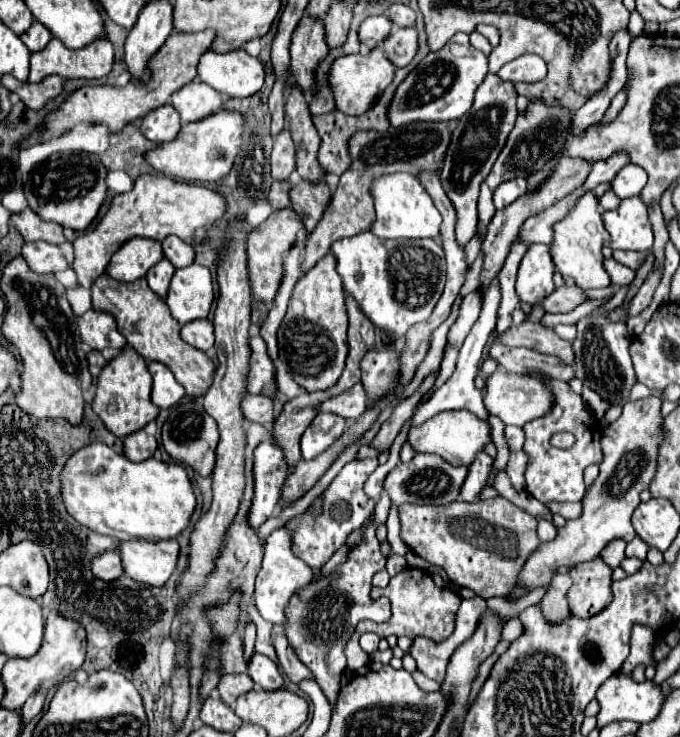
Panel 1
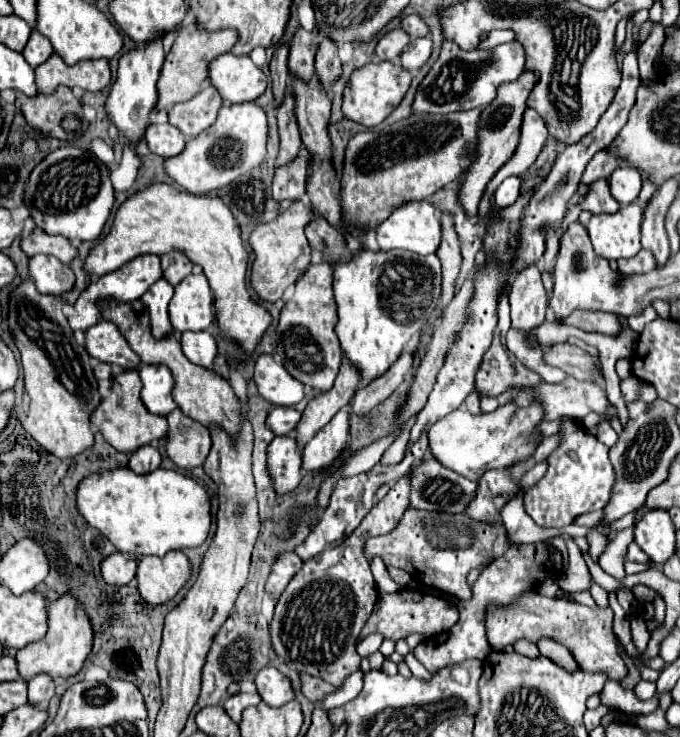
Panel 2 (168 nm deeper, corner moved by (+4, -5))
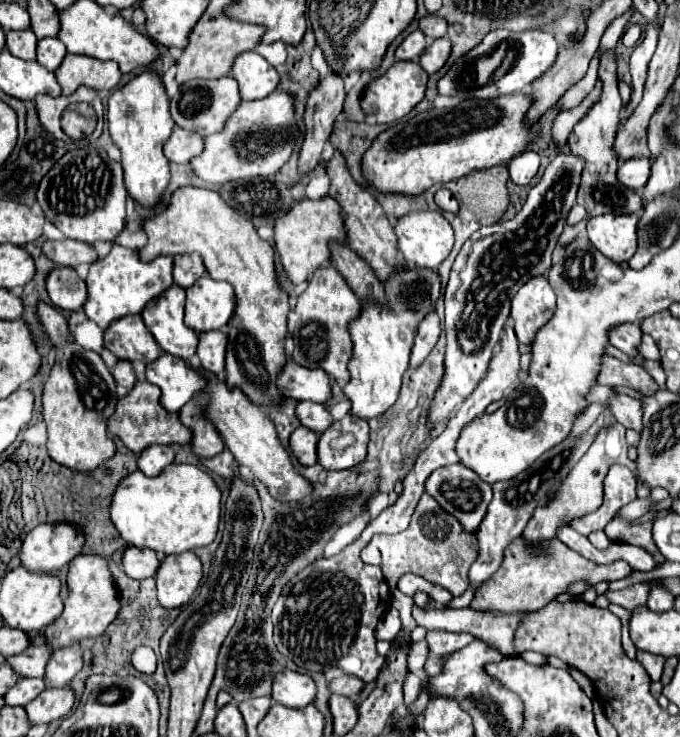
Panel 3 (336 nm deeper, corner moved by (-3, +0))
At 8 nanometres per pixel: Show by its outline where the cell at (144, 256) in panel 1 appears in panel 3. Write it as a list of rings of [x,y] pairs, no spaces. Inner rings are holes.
[[[114,243],[112,251],[104,259],[98,259],[96,263],[90,265],[86,285],[88,285],[88,301],[84,305],[84,313],[102,331],[106,331],[112,321],[122,319],[126,315],[142,313],[148,301],[152,301],[156,295],[164,293],[168,287],[174,285],[172,257],[156,257],[154,261],[144,263],[140,261],[138,251]]]

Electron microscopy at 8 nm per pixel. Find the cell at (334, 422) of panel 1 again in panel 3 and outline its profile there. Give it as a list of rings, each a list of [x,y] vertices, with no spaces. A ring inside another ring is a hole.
[[[346,415],[342,421],[332,423],[320,437],[318,441],[318,463],[324,469],[332,471],[342,471],[342,469],[352,469],[358,463],[366,459],[368,453],[368,439],[370,439],[370,427],[366,421],[356,421],[350,415]]]

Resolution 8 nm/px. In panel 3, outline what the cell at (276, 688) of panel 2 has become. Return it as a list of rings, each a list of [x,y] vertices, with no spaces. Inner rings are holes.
[[[282,671],[274,677],[272,699],[284,707],[302,709],[310,705],[316,697],[316,683],[310,675],[302,675],[296,671]]]

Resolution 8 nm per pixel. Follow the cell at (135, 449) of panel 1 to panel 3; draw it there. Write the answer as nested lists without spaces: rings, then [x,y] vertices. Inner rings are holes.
[[[150,445],[140,453],[138,469],[148,477],[156,477],[160,475],[160,471],[164,471],[164,467],[174,461],[174,455],[174,449],[168,445]]]

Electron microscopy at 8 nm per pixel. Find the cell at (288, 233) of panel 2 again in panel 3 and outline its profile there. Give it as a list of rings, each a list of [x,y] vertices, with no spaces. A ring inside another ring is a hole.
[[[324,197],[320,201],[304,199],[296,203],[284,217],[276,219],[274,231],[276,231],[276,239],[274,239],[276,251],[294,285],[306,281],[318,267],[330,263],[332,259],[330,243],[332,241],[340,245],[348,245],[346,229],[344,229],[344,215],[340,211],[340,205],[332,197]]]

